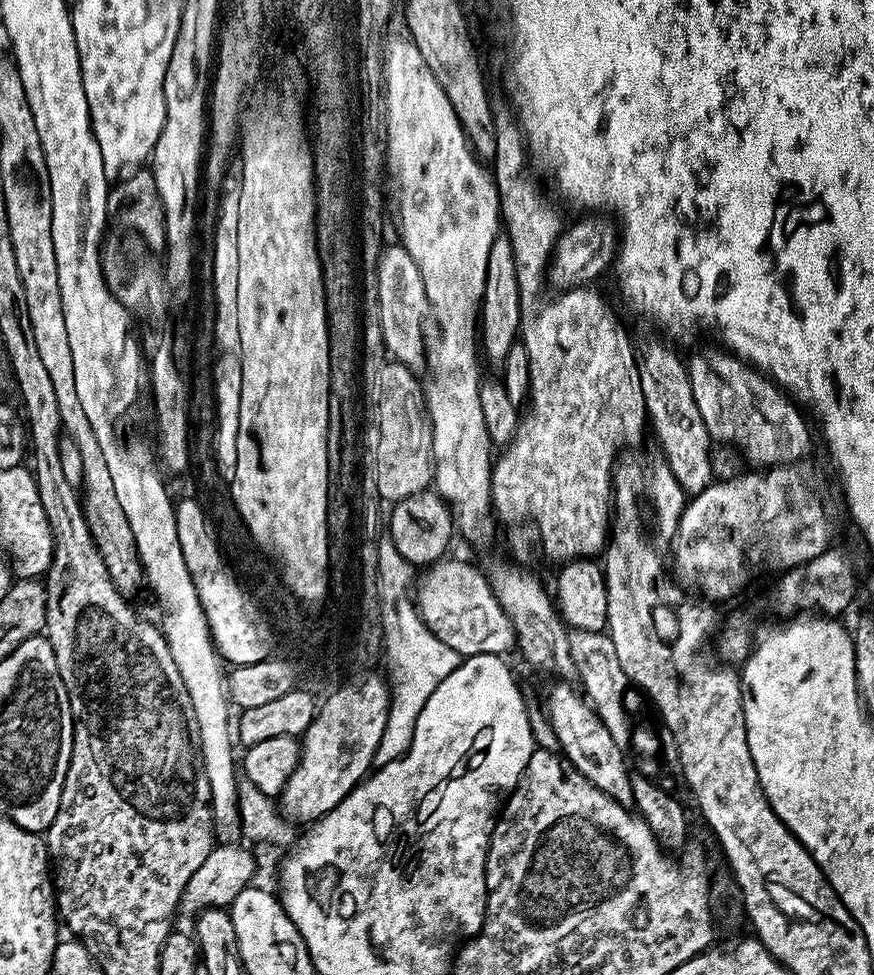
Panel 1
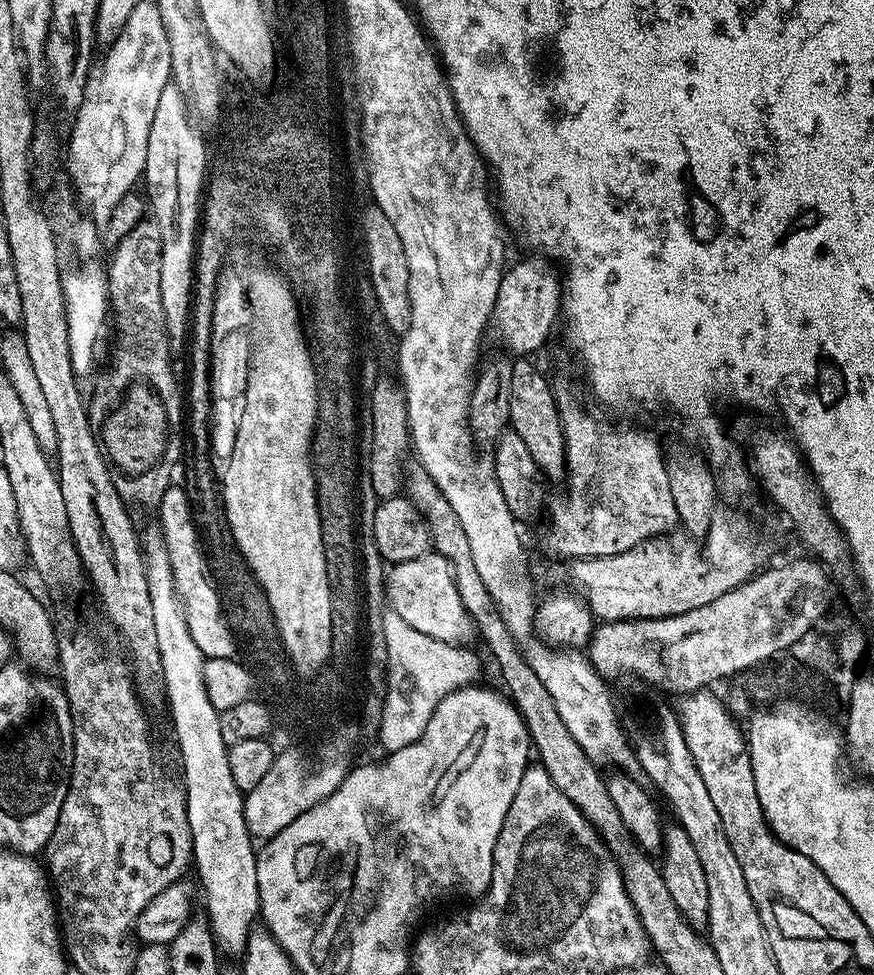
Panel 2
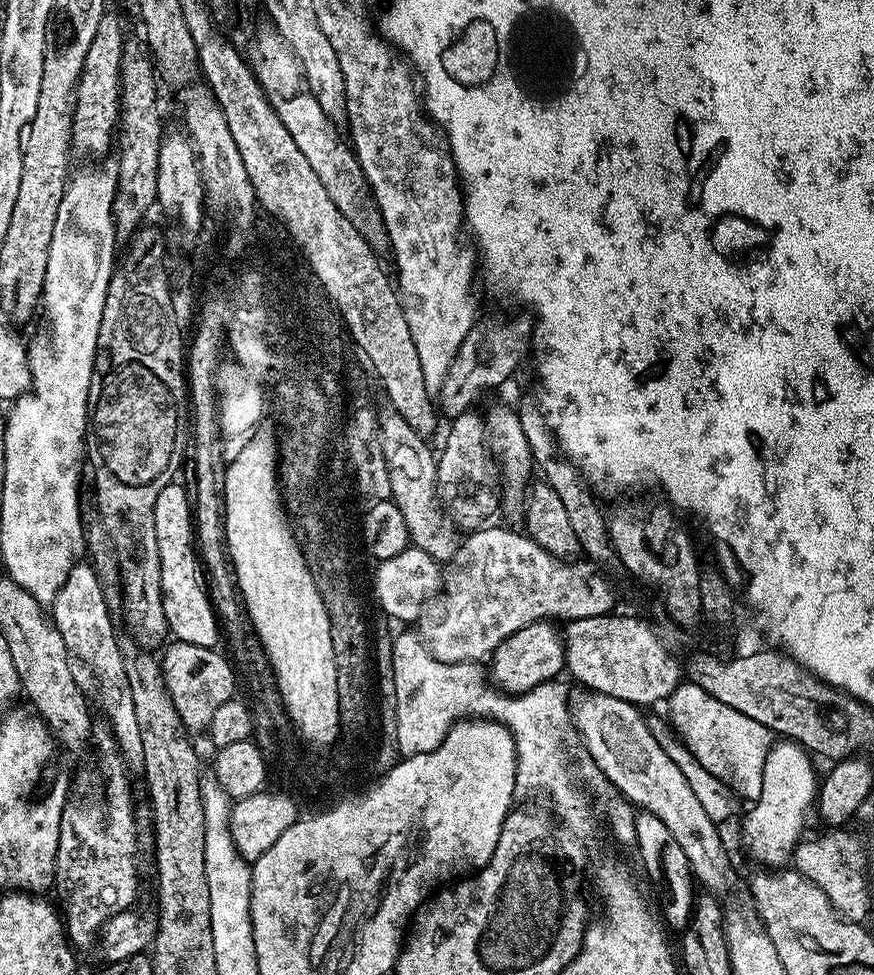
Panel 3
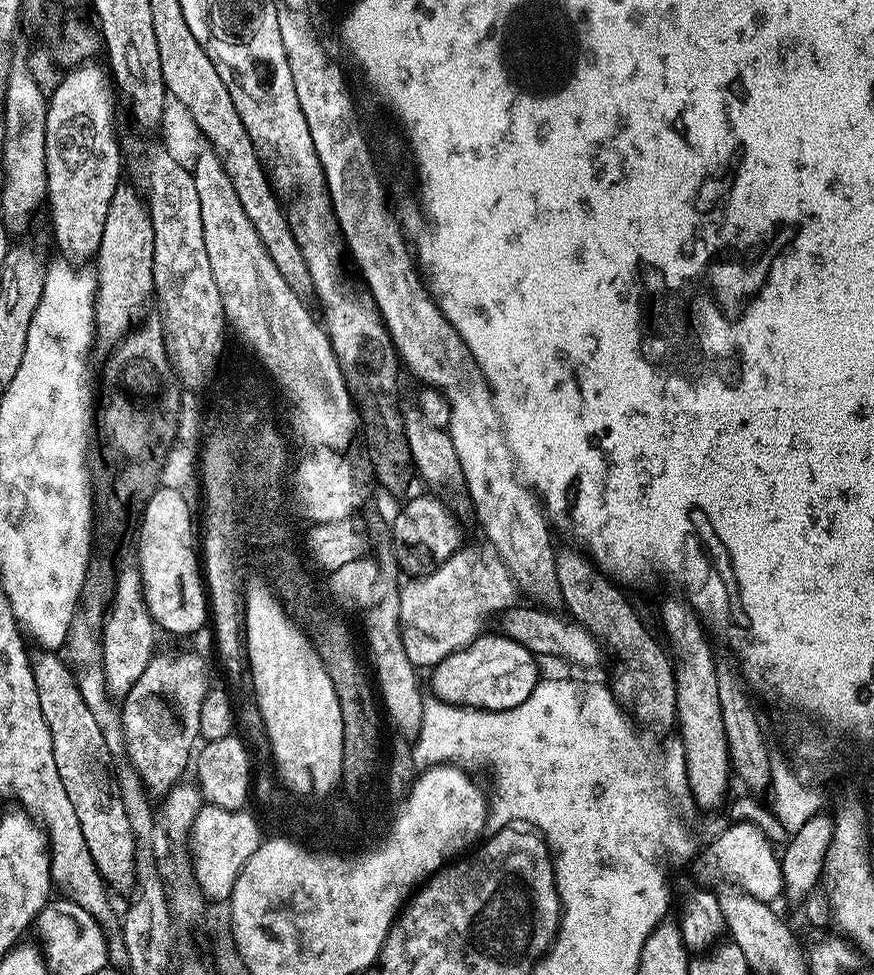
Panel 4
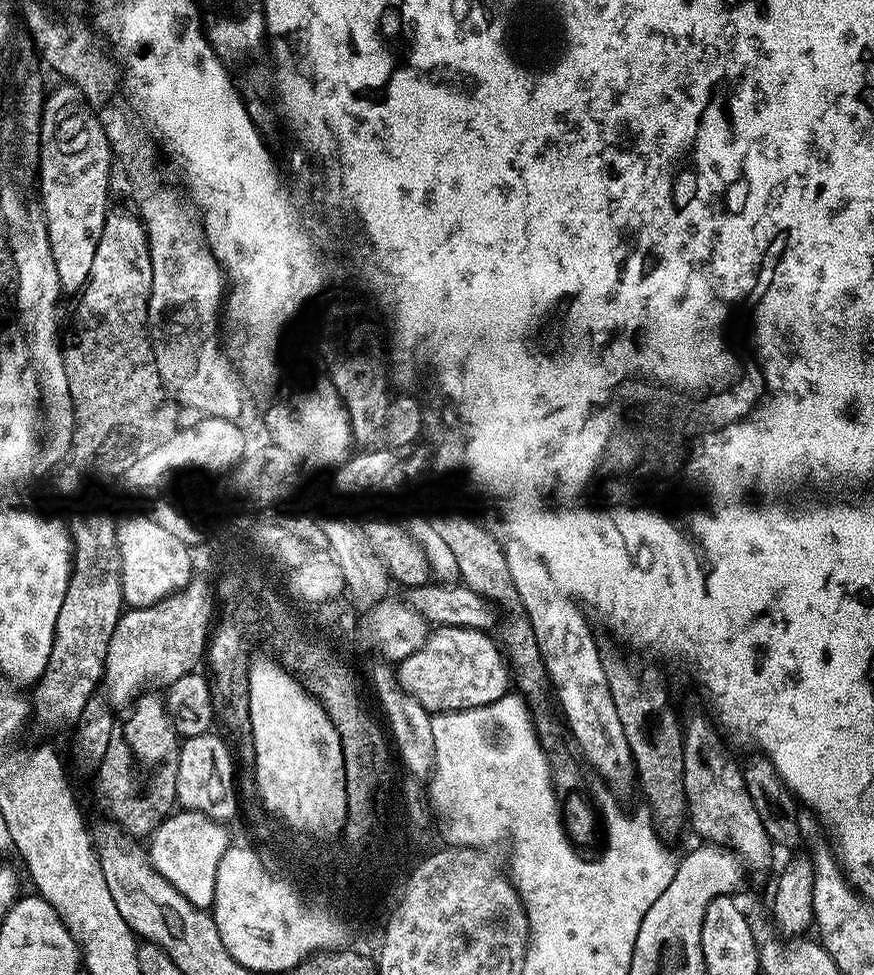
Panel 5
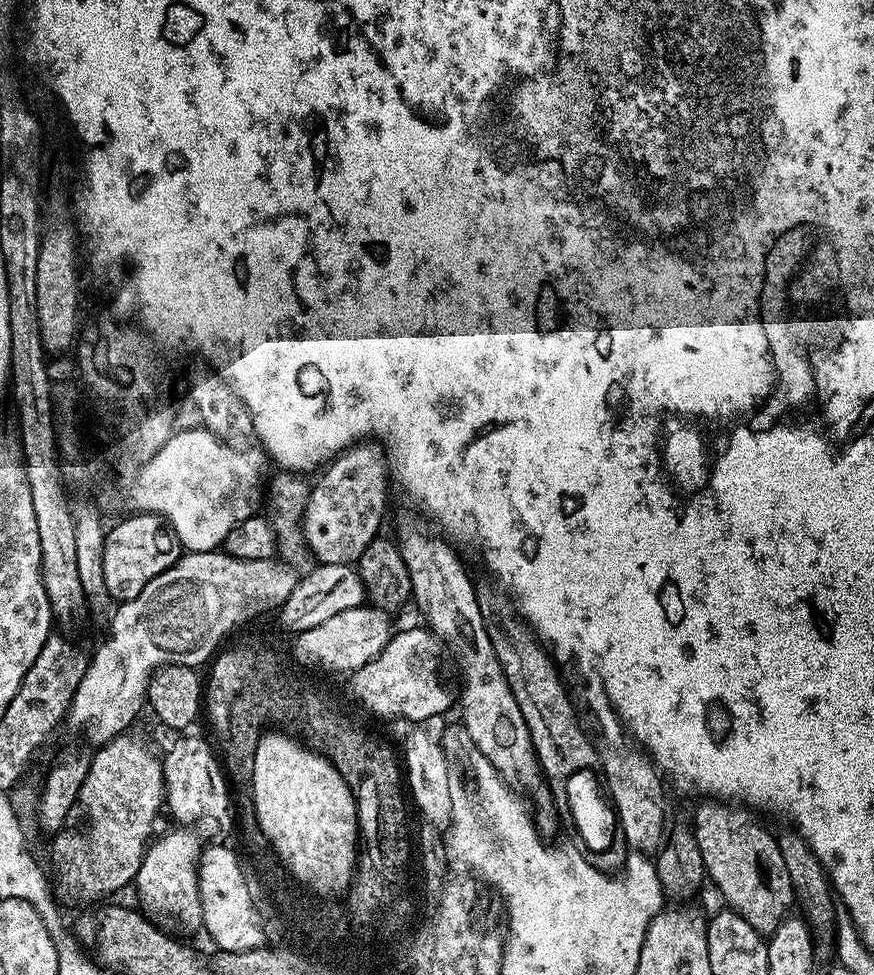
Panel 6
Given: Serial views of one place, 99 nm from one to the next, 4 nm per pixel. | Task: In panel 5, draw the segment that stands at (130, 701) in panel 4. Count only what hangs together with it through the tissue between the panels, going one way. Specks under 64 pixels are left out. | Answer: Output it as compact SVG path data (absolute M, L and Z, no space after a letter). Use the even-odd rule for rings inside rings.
M141 694L128 717L110 734L110 746L98 765L100 796L113 821L130 836L151 837L173 811L178 782L181 737L168 714L165 697Z

